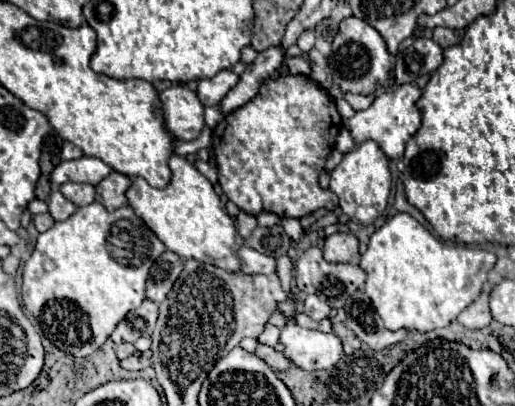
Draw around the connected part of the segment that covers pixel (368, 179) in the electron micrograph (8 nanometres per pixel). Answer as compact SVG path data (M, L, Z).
M372 139L360 143L352 151L344 153L340 165L330 175L330 189L338 195L340 209L356 223L360 223L356 219L358 207L372 207L378 211L378 215L386 209L388 197L390 197L390 187L392 187L392 175L390 175L390 167L388 167L388 157L380 149L380 145Z

